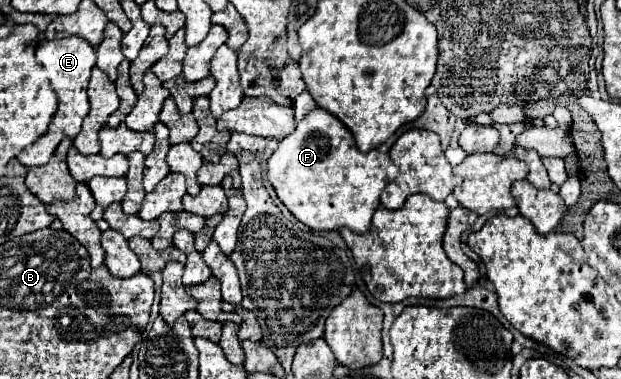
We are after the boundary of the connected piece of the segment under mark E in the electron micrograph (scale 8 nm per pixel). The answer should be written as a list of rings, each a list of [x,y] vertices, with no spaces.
[[[65,37],[65,39],[53,39],[53,41],[41,41],[37,47],[37,61],[45,67],[49,81],[57,93],[59,99],[59,109],[53,117],[53,121],[49,123],[49,129],[45,135],[41,135],[31,147],[25,147],[17,159],[19,163],[23,163],[25,167],[41,167],[45,165],[53,151],[57,149],[57,145],[69,137],[73,139],[79,131],[81,131],[81,123],[89,113],[89,99],[87,99],[87,83],[89,83],[89,75],[91,69],[95,65],[95,51],[93,47],[79,39],[79,37]]]

